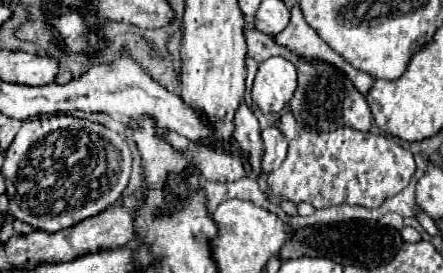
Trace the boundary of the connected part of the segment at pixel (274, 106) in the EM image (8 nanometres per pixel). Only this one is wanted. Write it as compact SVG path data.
M269 58L261 62L253 88L251 98L263 114L279 112L297 88L297 72L295 66L285 58Z

